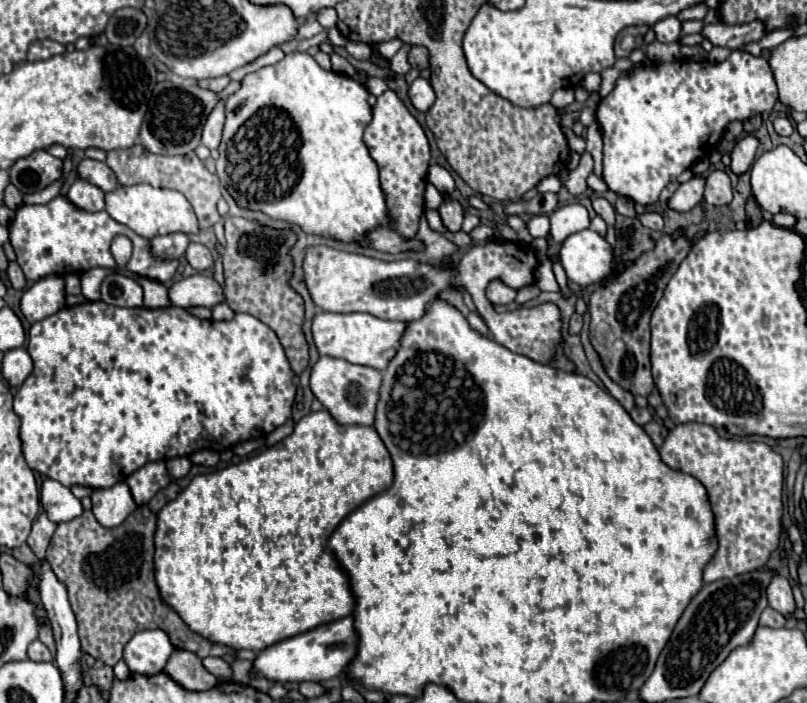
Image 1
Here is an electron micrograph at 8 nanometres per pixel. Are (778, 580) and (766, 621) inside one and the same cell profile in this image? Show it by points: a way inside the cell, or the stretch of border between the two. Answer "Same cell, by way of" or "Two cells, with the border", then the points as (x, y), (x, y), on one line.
Two cells, with the border (768, 606), (775, 609), (775, 611), (779, 611), (779, 613), (782, 613), (786, 618)

